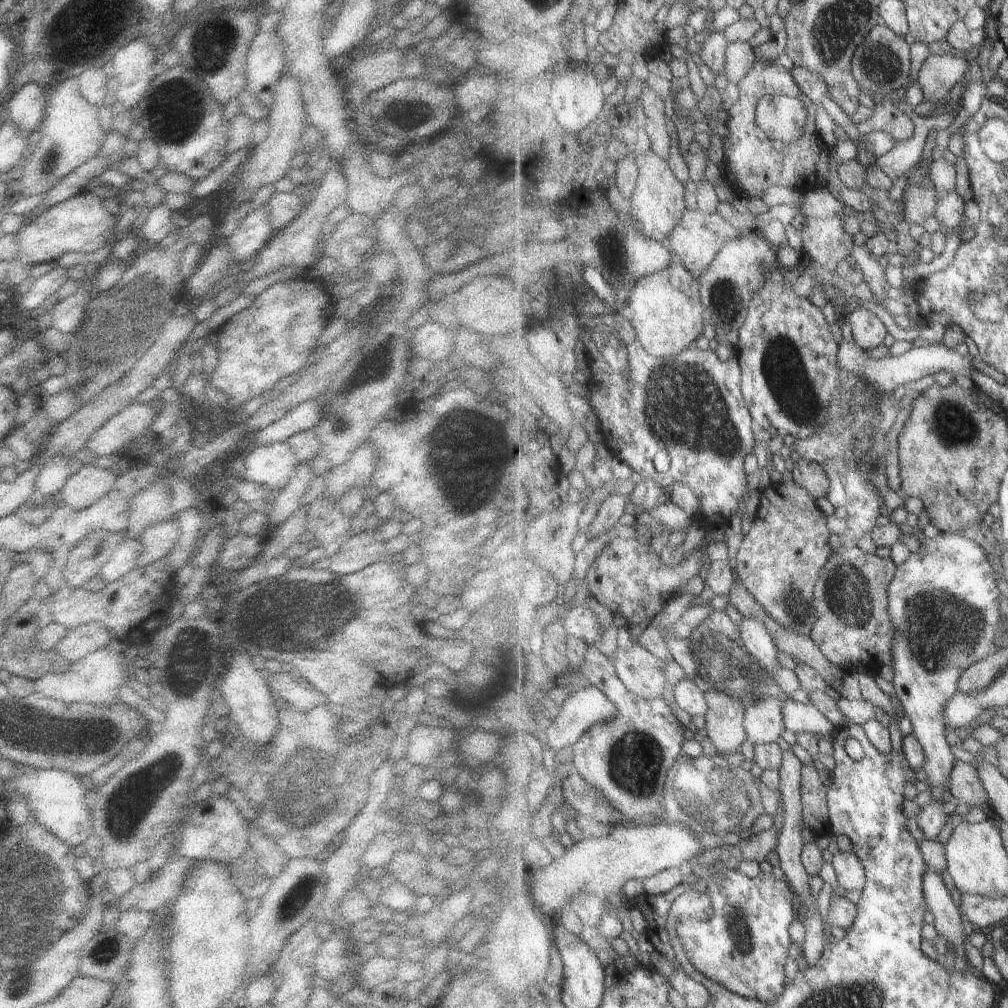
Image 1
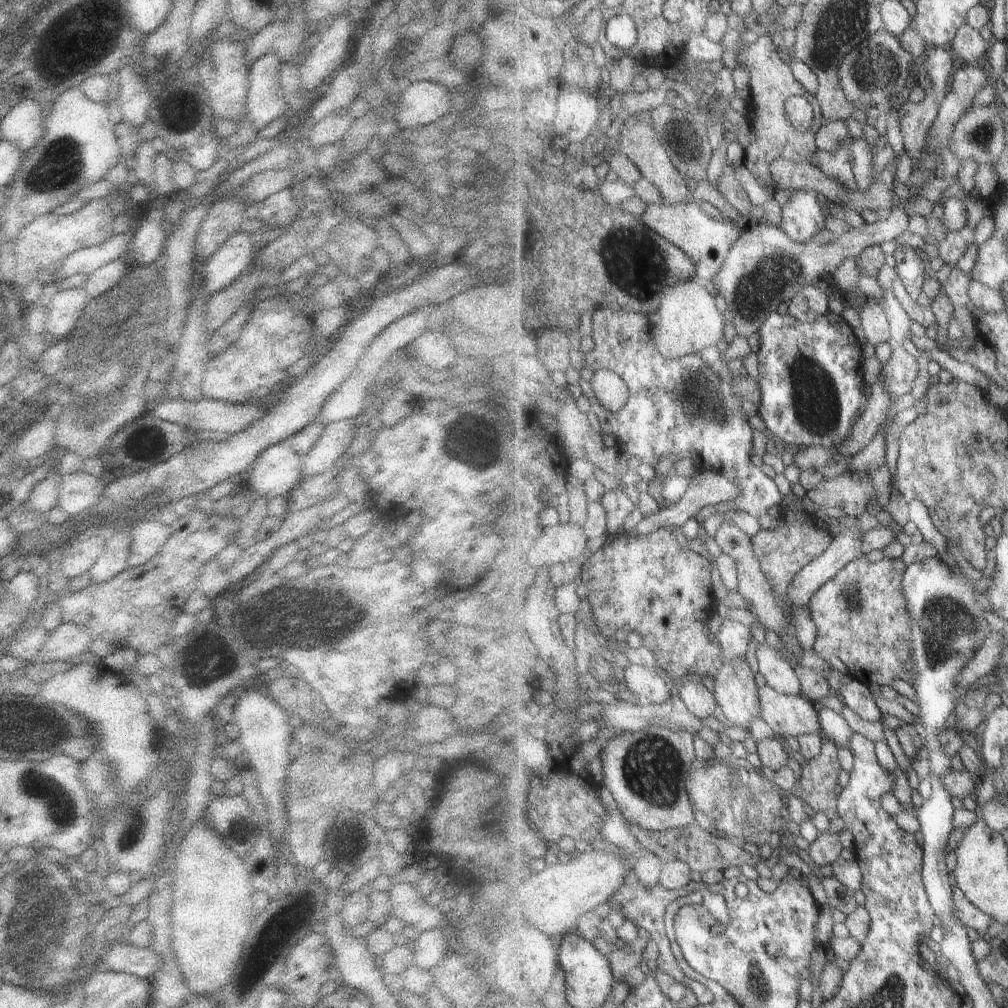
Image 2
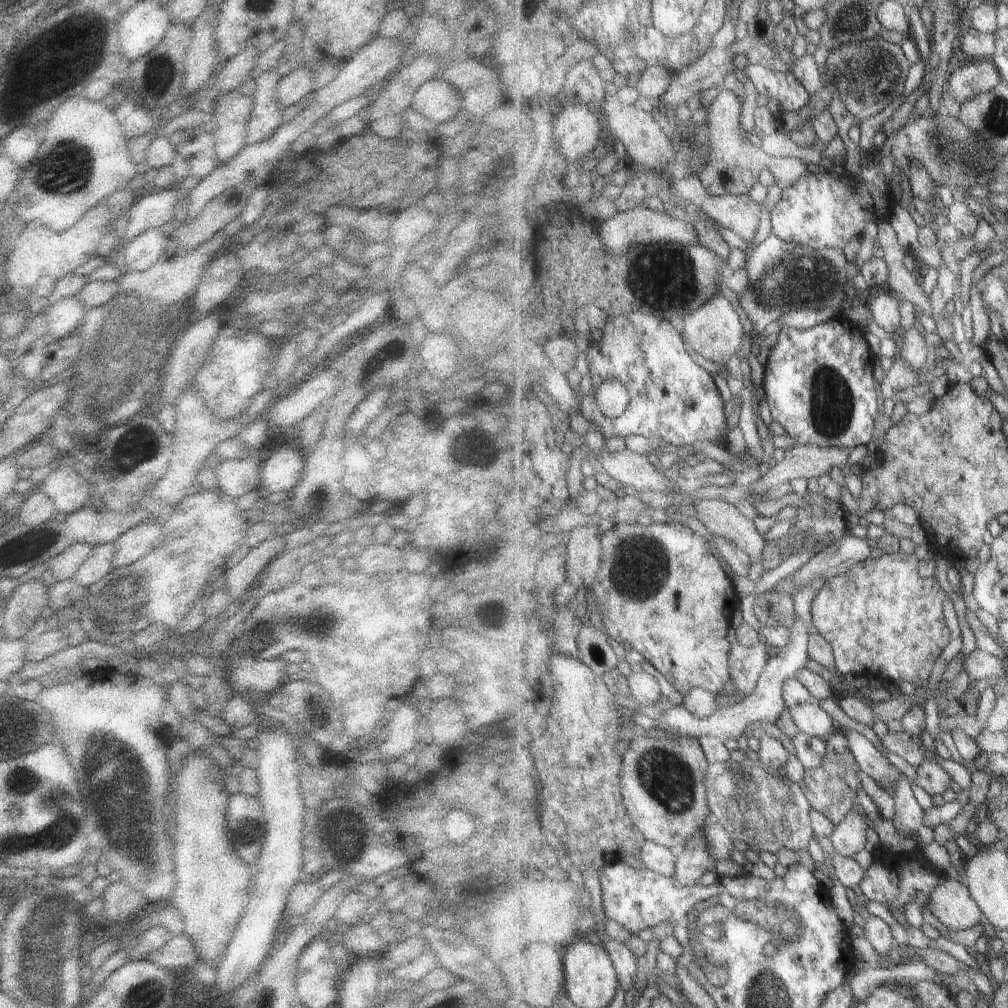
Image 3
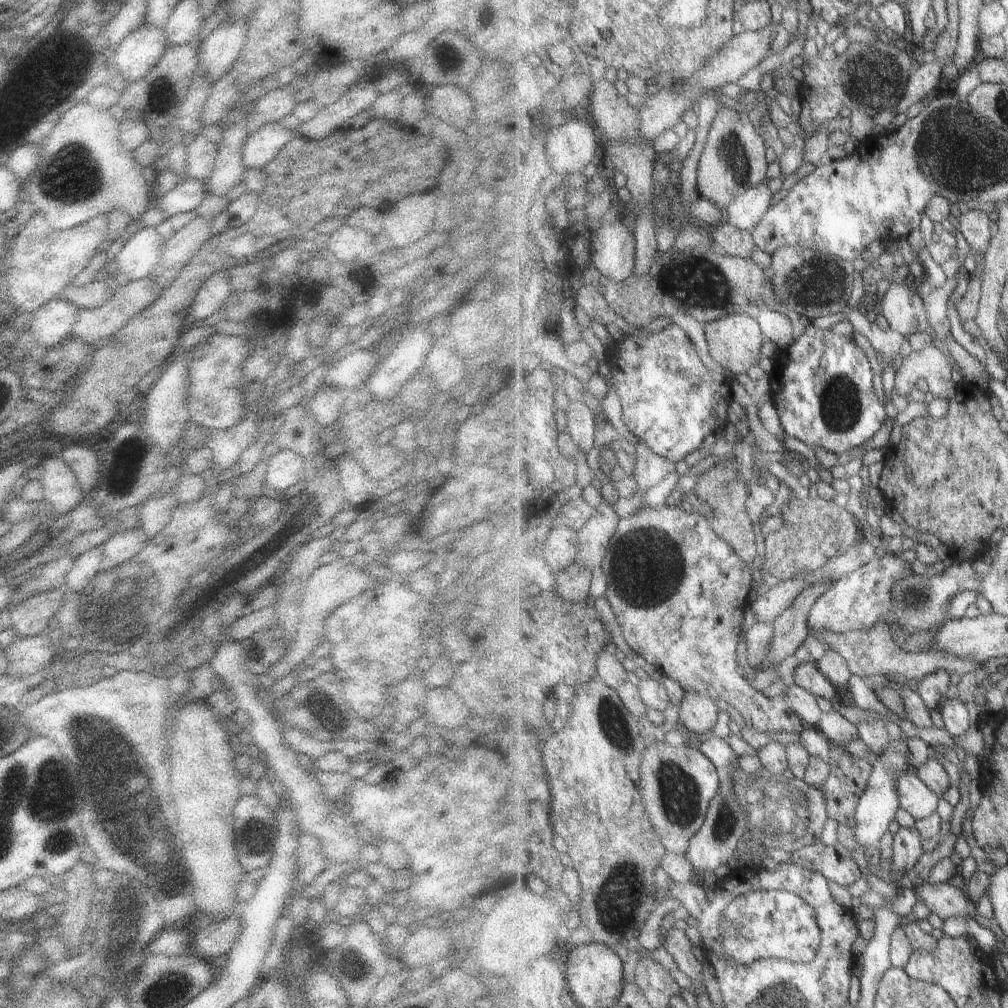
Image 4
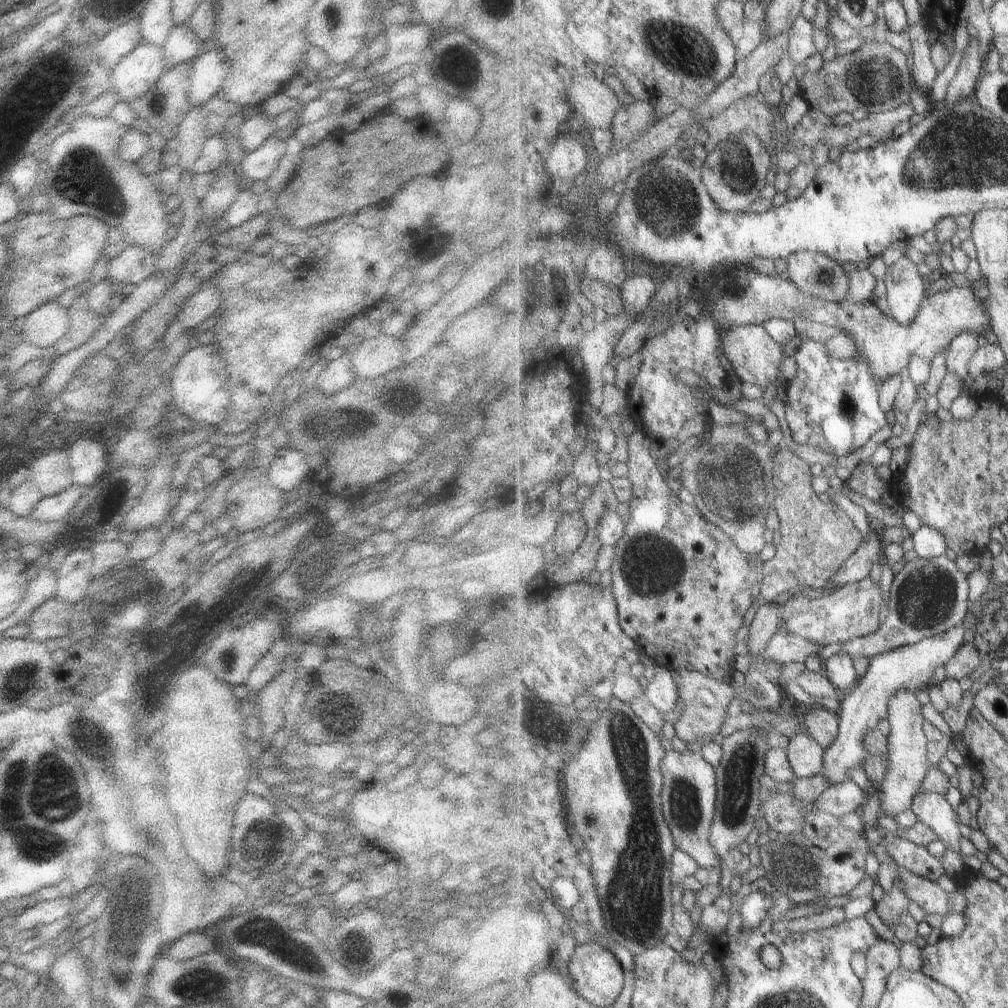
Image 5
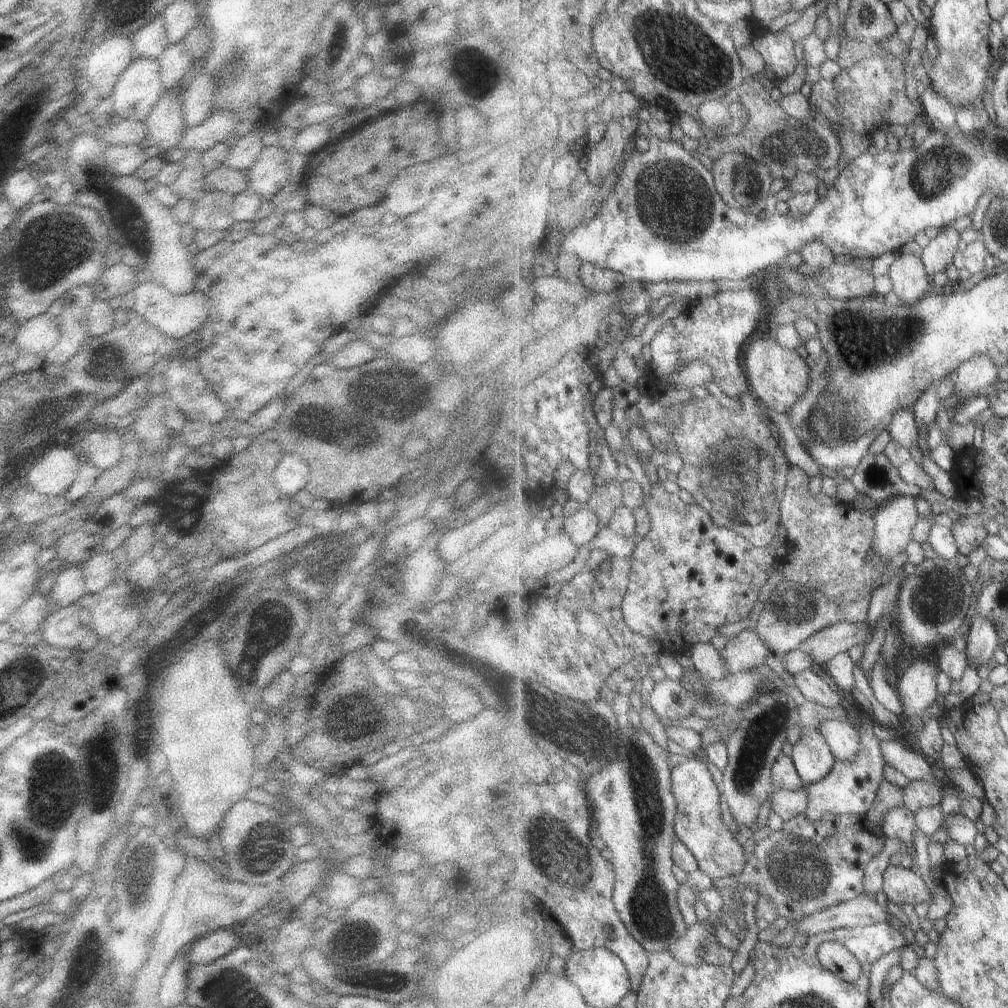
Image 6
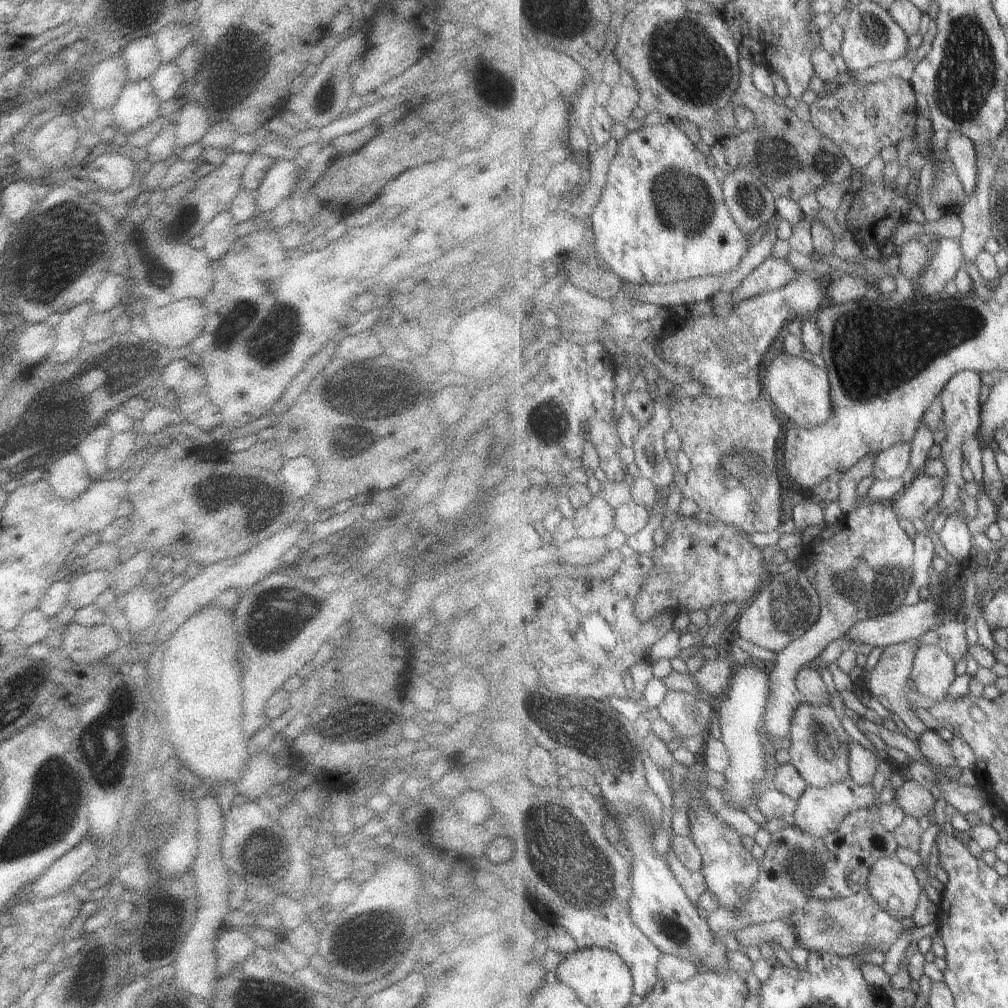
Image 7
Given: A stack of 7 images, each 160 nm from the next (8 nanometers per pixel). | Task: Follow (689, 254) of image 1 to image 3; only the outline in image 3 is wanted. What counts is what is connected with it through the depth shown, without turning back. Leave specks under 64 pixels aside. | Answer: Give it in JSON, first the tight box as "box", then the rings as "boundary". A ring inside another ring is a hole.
{"box":[600,204,698,257],"boundary":[[[644,204],[626,211],[619,211],[609,220],[603,221],[600,226],[600,237],[604,242],[604,252],[609,257],[619,257],[624,251],[631,249],[633,245],[651,245],[653,243],[667,241],[668,243],[691,244],[698,243],[697,231],[693,230],[693,221],[677,220],[669,216],[665,210],[653,210]]]}

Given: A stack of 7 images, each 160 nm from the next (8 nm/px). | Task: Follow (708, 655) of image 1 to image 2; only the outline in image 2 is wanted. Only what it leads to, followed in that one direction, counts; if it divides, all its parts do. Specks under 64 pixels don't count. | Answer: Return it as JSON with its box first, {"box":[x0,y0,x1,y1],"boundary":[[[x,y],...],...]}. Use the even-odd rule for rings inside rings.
{"box":[713,619,752,664],"boundary":[[[724,619],[713,636],[723,650],[721,658],[724,664],[731,662],[733,658],[743,658],[752,639],[749,626],[730,619]]]}

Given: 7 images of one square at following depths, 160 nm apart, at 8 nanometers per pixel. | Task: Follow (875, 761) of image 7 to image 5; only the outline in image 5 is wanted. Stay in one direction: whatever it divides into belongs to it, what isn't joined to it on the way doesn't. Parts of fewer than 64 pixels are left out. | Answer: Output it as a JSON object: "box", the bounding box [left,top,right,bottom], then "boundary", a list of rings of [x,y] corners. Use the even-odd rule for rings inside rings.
{"box":[803,705,840,751],"boundary":[[[818,705],[813,708],[805,707],[803,716],[804,727],[808,734],[815,737],[821,745],[822,751],[828,749],[835,741],[840,727],[840,717],[834,716],[833,711],[827,712]]]}

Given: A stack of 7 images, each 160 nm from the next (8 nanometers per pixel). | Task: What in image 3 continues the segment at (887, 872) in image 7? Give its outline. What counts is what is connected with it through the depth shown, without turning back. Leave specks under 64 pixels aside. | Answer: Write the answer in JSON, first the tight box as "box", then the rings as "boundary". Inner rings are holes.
{"box":[931,877,984,931],"boundary":[[[949,877],[933,892],[931,909],[943,925],[955,931],[970,929],[984,917],[967,886]]]}

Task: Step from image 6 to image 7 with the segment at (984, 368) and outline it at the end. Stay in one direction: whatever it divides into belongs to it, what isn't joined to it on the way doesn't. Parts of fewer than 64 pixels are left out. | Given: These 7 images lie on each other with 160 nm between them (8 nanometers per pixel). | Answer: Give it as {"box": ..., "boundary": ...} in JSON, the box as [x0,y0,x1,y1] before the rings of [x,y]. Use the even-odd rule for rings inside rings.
{"box":[931,369,984,513],"boundary":[[[966,369],[959,372],[958,375],[951,378],[944,390],[939,394],[943,407],[944,422],[947,426],[947,435],[943,442],[941,459],[946,467],[948,475],[945,477],[946,492],[943,498],[935,504],[931,513],[951,512],[951,504],[959,500],[961,496],[961,488],[966,487],[967,480],[963,478],[963,442],[965,440],[976,440],[978,433],[982,426],[982,409],[984,404],[981,404],[981,389],[983,389],[983,382],[981,382],[981,372],[976,372],[972,369]]]}

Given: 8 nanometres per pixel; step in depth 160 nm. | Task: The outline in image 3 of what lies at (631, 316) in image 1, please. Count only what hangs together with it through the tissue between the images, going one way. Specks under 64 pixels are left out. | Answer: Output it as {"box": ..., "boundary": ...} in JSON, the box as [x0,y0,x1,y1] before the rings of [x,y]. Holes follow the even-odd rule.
{"box":[681,294,747,366],"boundary":[[[717,294],[699,310],[684,316],[681,332],[685,341],[689,344],[689,350],[694,350],[704,359],[717,362],[722,366],[725,366],[733,356],[738,355],[741,344],[743,344],[743,338],[747,334],[747,330],[741,322],[739,307],[741,307],[741,304],[735,306],[731,300]]]}

